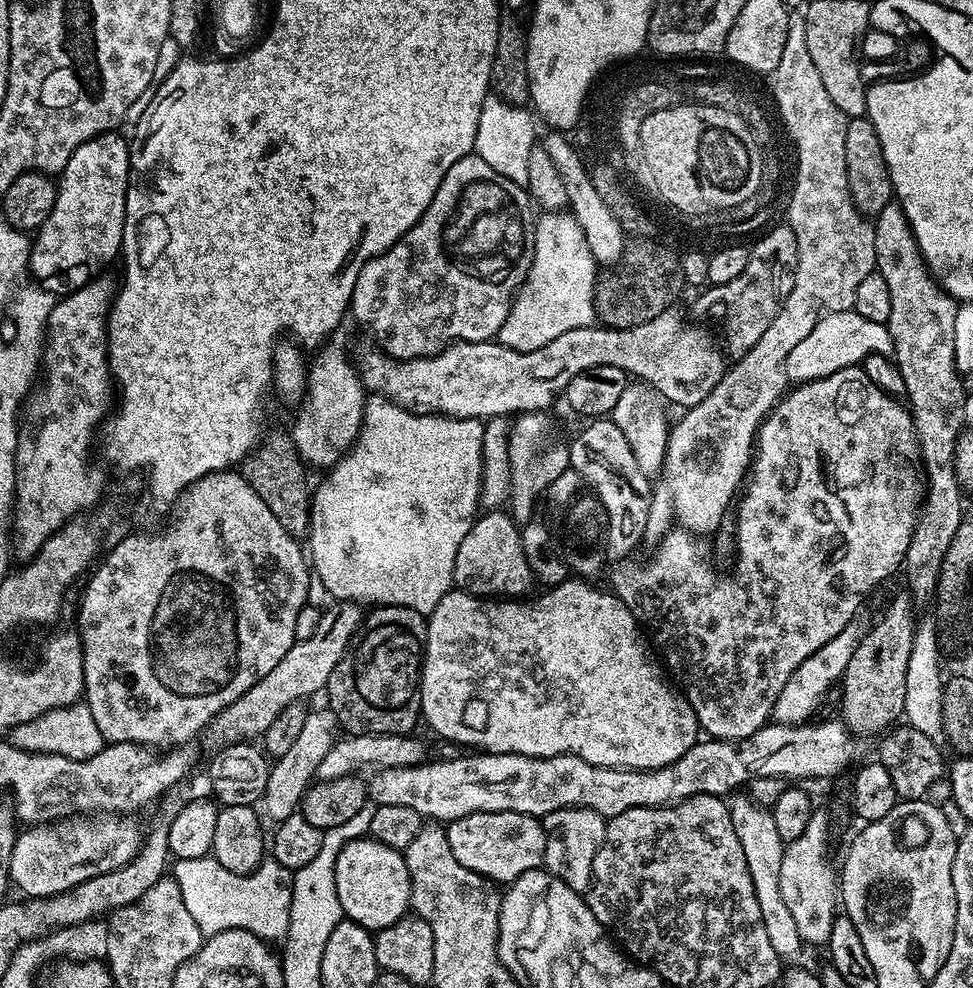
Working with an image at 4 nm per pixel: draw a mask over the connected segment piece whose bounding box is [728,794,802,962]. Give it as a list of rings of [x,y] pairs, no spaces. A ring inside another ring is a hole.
[[[733,795],[728,809],[730,822],[734,822],[734,834],[738,834],[738,842],[742,842],[742,854],[746,854],[746,866],[750,866],[750,882],[754,882],[754,894],[758,894],[758,910],[762,910],[766,938],[770,938],[770,946],[774,946],[774,954],[778,954],[782,962],[796,960],[800,956],[802,941],[794,917],[791,916],[790,910],[786,910],[786,902],[782,902],[782,889],[778,883],[786,842],[774,826],[771,811],[755,804],[747,795]]]

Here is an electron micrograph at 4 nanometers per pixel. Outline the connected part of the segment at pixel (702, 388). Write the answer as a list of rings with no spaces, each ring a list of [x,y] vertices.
[[[669,310],[658,314],[658,318],[650,318],[650,322],[629,328],[593,326],[566,330],[566,334],[558,334],[554,342],[546,342],[546,346],[529,352],[519,352],[492,340],[479,340],[449,344],[438,355],[423,356],[417,360],[393,360],[379,350],[371,350],[355,357],[354,365],[369,393],[385,396],[407,412],[431,412],[438,416],[483,421],[493,416],[512,418],[526,412],[543,412],[551,409],[556,395],[559,392],[561,395],[571,380],[594,366],[618,366],[618,370],[628,373],[629,377],[652,385],[669,405],[677,404],[680,410],[687,410],[698,406],[698,402],[702,402],[702,398],[718,386],[726,371],[725,353],[721,345],[717,341],[716,345],[702,329],[695,328],[700,326],[692,324],[687,324],[676,310]]]

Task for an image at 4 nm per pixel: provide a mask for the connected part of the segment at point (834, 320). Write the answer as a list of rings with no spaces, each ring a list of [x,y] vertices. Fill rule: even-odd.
[[[835,311],[819,320],[818,325],[790,350],[786,360],[786,374],[789,383],[804,384],[818,378],[829,377],[842,369],[855,367],[867,356],[887,356],[893,350],[893,339],[890,338],[887,325],[870,322],[856,311]]]

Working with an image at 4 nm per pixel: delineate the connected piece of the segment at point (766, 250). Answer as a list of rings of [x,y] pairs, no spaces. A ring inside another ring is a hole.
[[[780,222],[769,227],[760,237],[762,238],[756,245],[751,245],[746,270],[742,270],[738,278],[725,284],[705,287],[701,291],[705,292],[692,304],[692,312],[697,316],[697,321],[713,320],[720,327],[720,332],[724,335],[723,347],[729,353],[732,351],[733,357],[736,358],[749,352],[754,342],[758,342],[758,338],[766,334],[766,326],[774,322],[774,318],[780,313],[780,307],[784,305],[784,300],[794,286],[798,258],[794,230],[789,228],[787,223]]]

